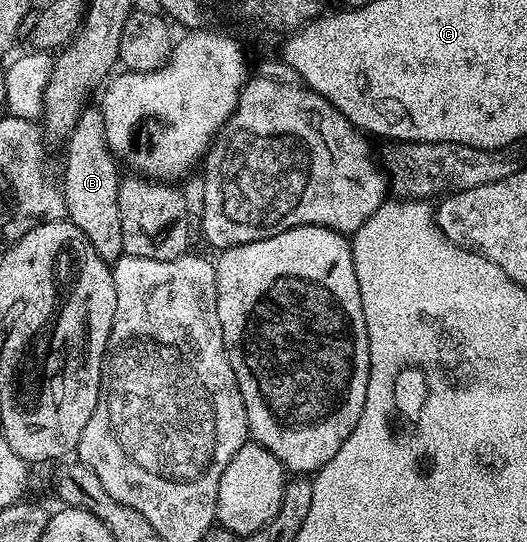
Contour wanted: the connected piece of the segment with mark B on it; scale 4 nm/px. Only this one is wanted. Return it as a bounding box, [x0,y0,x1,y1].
[61,107,124,263]

